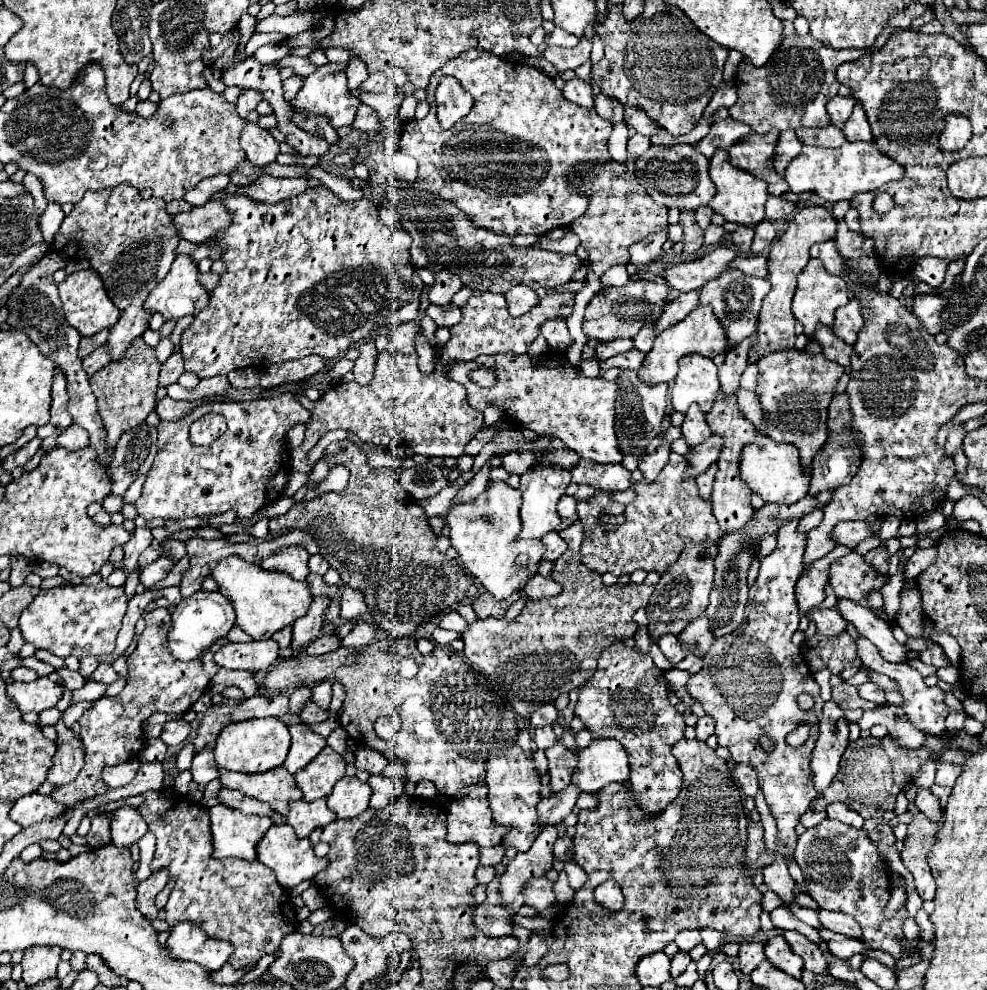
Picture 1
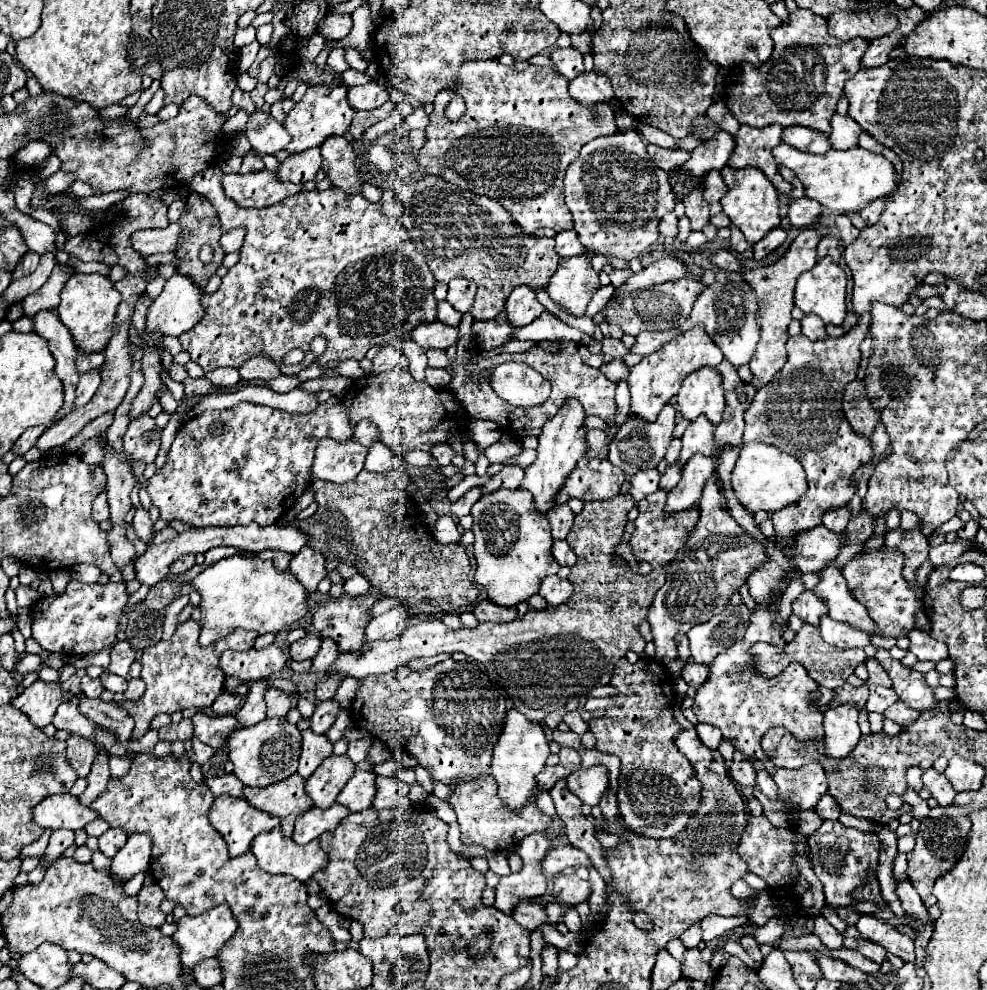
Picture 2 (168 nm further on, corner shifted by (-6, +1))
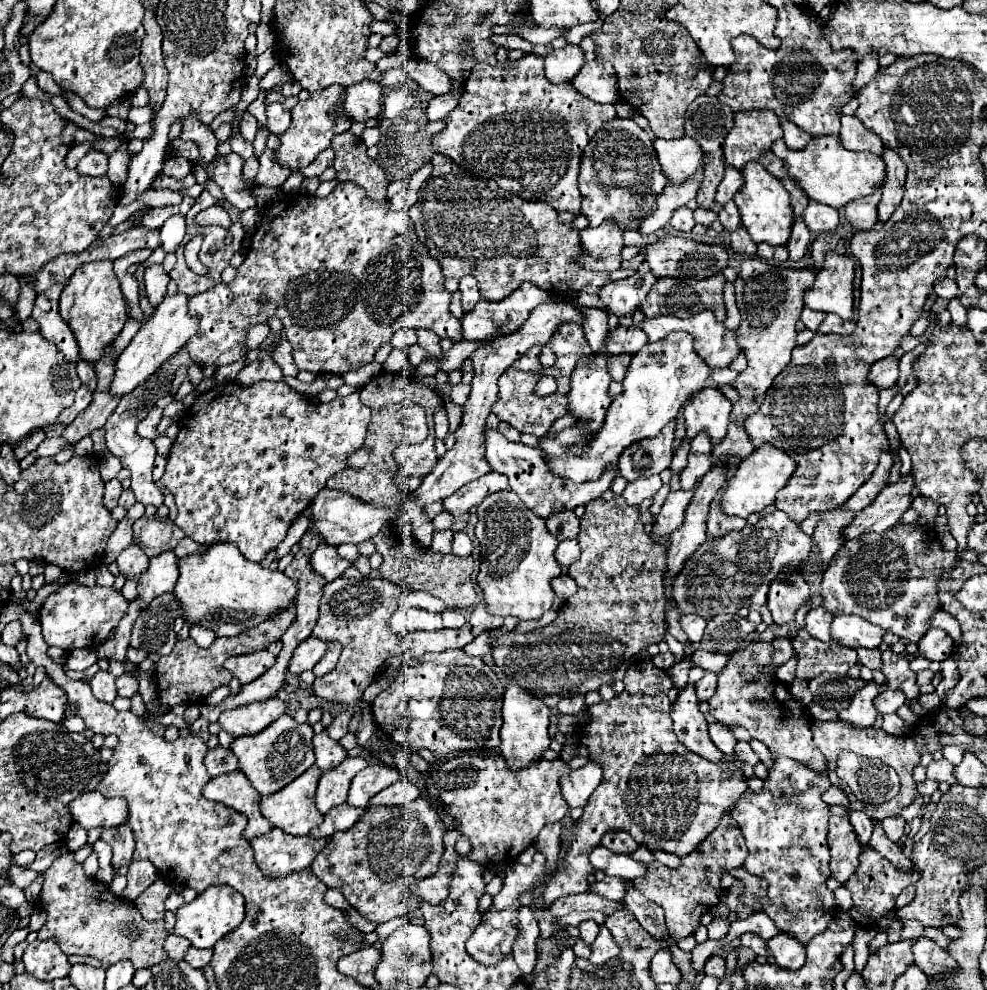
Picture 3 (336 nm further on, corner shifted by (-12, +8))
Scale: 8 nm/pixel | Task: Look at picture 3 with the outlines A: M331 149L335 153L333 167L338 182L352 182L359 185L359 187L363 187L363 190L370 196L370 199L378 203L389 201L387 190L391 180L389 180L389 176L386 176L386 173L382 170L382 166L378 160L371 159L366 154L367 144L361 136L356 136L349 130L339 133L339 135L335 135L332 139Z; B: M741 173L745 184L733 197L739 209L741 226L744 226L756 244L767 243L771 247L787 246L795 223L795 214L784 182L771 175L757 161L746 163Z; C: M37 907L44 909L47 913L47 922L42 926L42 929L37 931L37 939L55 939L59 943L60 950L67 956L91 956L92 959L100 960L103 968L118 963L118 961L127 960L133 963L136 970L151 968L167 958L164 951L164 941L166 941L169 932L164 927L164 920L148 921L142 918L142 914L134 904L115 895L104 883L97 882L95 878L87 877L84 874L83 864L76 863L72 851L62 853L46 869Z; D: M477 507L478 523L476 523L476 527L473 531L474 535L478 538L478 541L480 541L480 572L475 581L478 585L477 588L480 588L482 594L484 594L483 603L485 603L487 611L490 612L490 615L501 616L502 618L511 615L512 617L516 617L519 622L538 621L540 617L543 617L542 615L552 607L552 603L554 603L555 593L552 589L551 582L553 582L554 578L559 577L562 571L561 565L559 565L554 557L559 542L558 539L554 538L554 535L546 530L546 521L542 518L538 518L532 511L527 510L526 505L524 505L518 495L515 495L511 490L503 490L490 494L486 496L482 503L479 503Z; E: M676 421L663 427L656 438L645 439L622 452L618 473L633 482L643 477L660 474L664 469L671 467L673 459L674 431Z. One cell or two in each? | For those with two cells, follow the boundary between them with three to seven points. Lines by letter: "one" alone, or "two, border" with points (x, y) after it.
A: one
B: one
C: one
D: one
E: one

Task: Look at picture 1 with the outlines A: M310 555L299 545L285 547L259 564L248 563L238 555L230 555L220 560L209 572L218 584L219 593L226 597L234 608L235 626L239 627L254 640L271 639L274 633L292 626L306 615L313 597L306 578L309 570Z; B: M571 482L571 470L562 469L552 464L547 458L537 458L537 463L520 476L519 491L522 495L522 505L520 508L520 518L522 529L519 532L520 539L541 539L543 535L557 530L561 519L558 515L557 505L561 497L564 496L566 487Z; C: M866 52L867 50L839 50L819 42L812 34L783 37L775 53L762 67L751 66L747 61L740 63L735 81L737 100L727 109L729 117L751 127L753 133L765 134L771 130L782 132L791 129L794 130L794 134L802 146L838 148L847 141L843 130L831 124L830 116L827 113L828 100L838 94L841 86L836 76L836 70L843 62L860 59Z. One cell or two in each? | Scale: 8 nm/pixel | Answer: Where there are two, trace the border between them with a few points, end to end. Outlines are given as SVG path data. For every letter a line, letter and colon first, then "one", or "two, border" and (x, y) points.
A: two, border (258, 566), (285, 572), (296, 580), (305, 580)
B: one
C: two, border (830, 124), (822, 127), (798, 127), (794, 130)

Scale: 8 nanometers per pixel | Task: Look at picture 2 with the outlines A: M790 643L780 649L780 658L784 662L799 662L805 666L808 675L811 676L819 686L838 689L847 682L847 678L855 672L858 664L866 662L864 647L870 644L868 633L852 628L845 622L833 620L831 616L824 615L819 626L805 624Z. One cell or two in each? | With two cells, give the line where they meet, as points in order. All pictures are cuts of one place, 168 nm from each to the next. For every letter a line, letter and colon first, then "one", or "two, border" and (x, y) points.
A: two, border (819, 626), (818, 629), (821, 637), (828, 643), (840, 648), (860, 647), (862, 649)

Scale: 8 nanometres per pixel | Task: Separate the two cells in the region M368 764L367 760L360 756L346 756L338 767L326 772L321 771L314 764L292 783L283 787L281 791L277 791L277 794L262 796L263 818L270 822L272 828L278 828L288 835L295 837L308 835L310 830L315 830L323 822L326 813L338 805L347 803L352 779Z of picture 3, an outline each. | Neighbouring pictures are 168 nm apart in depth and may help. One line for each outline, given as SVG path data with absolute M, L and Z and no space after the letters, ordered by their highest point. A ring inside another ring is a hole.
M346 756L338 767L322 772L315 794L315 805L318 811L326 815L334 807L347 803L352 779L368 764L363 757Z
M314 764L305 773L302 773L300 777L294 779L292 783L283 787L281 791L277 791L277 794L262 796L262 816L266 818L267 822L270 822L272 828L278 828L278 830L295 837L308 835L310 830L318 828L318 825L323 822L324 815L316 808L315 794L322 772Z

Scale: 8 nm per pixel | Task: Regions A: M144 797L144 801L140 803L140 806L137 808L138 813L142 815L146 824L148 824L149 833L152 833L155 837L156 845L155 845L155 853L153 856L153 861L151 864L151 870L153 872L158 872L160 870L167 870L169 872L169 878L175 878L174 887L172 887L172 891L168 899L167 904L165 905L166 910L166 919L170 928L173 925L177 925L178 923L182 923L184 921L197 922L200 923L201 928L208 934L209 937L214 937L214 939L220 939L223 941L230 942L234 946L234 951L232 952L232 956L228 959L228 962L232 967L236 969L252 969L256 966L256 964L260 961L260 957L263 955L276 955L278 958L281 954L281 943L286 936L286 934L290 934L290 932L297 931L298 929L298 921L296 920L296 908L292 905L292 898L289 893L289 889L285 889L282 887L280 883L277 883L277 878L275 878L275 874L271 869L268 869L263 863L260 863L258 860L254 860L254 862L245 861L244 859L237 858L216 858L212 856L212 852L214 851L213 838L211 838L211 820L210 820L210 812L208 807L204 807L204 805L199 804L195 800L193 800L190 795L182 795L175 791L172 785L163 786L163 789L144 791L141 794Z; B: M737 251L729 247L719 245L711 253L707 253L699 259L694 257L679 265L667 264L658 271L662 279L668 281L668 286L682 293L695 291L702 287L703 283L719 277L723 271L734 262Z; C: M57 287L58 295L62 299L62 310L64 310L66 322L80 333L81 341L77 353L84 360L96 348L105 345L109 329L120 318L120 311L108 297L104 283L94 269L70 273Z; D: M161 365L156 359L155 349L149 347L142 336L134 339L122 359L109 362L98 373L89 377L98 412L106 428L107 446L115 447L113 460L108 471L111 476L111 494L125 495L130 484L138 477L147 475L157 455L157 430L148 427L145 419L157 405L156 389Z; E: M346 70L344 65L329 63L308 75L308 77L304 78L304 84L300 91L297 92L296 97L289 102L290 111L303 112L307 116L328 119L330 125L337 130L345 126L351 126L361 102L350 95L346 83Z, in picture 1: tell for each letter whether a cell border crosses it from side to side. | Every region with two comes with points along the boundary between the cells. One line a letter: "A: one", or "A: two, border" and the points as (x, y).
A: one
B: one
C: two, border (108, 330), (102, 329), (89, 336), (81, 337)
D: two, border (143, 422), (128, 429), (117, 440), (115, 446)
E: one

